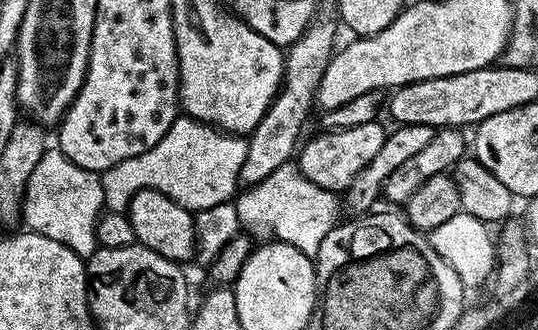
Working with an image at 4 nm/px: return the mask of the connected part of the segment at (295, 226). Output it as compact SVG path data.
M295 161L287 162L272 172L266 180L262 180L256 186L250 186L243 189L235 199L240 225L247 233L268 234L264 236L275 236L279 241L286 242L298 252L315 256L318 248L321 247L322 240L326 238L329 232L336 225L338 217L338 200L337 193L322 188L314 184L309 178L305 177L299 165Z

